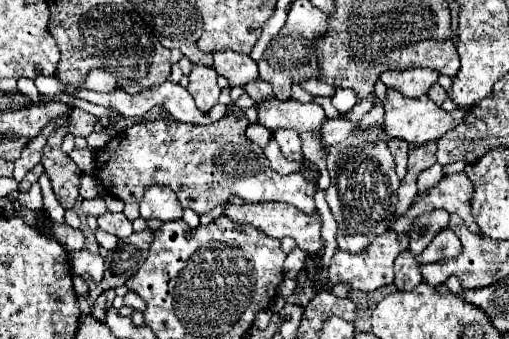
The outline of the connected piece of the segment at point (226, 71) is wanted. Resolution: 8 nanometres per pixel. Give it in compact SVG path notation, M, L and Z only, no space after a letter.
M234 51L214 53L214 69L228 79L230 87L244 87L260 79L256 63L248 55L234 55Z

